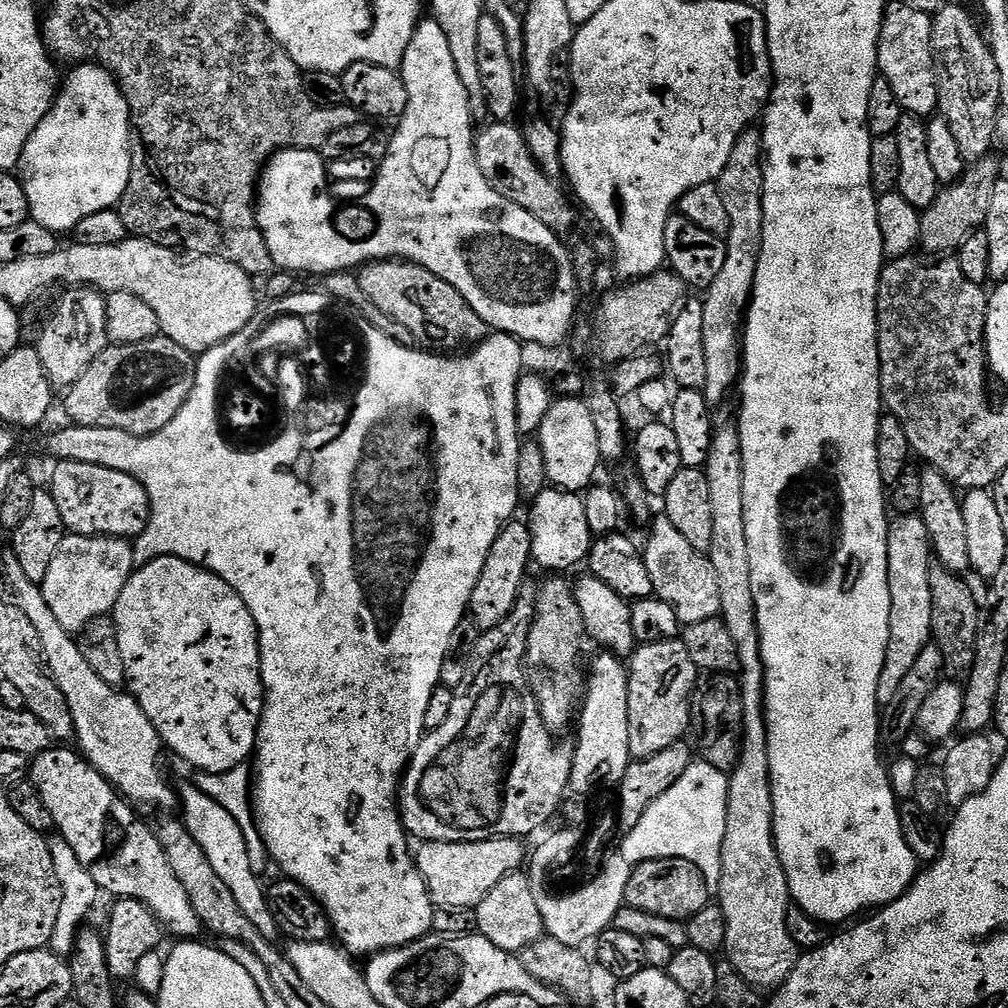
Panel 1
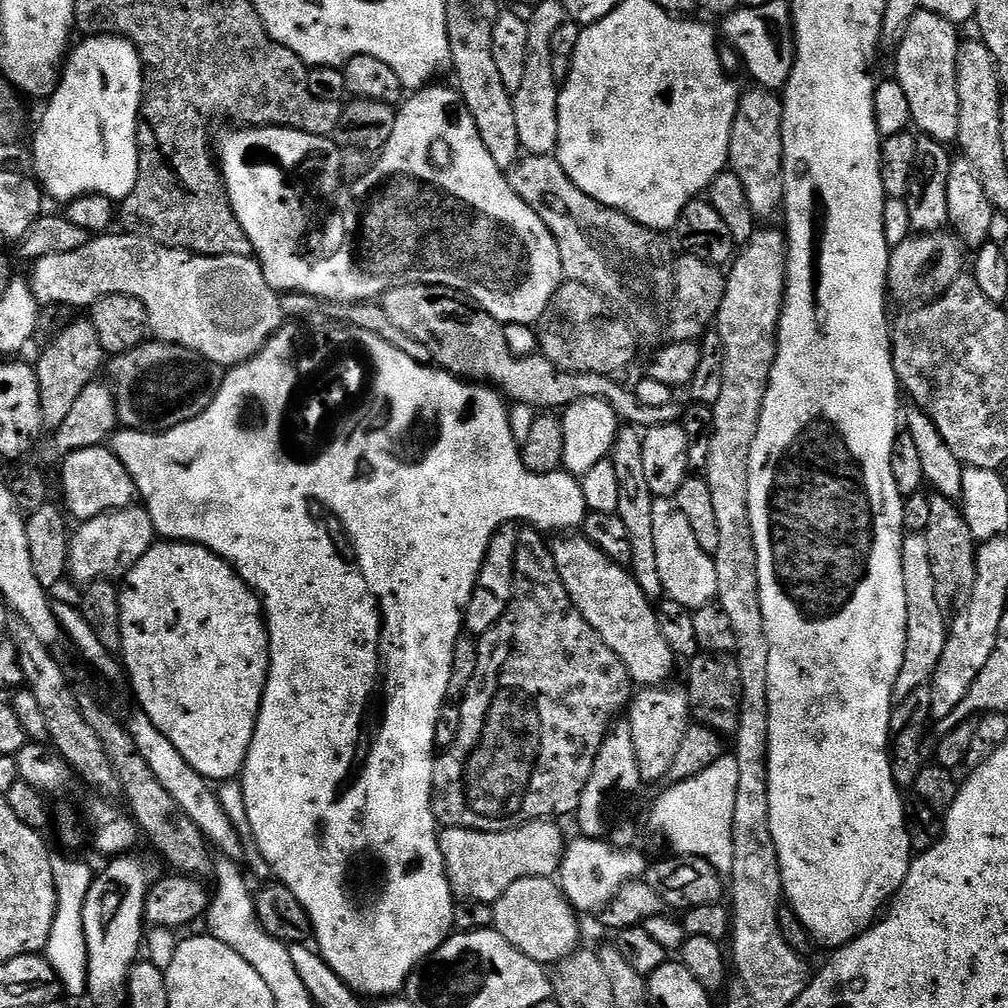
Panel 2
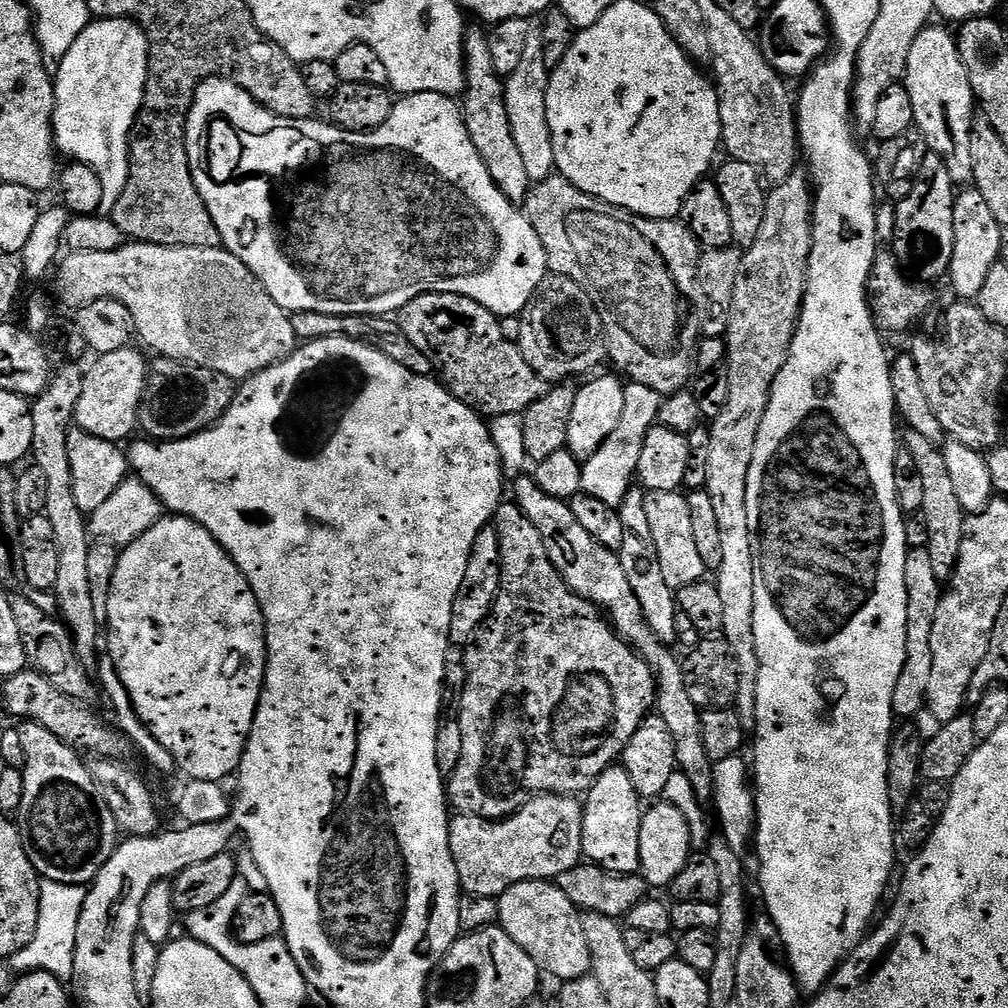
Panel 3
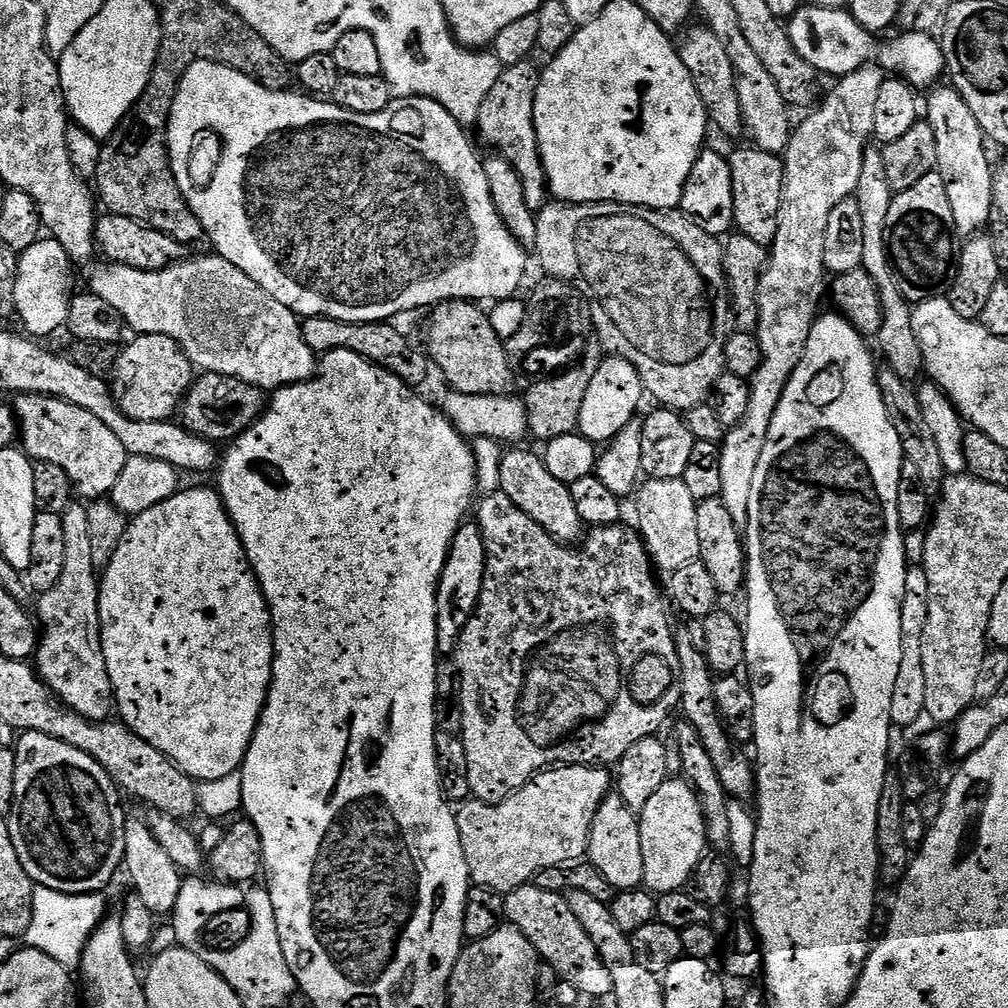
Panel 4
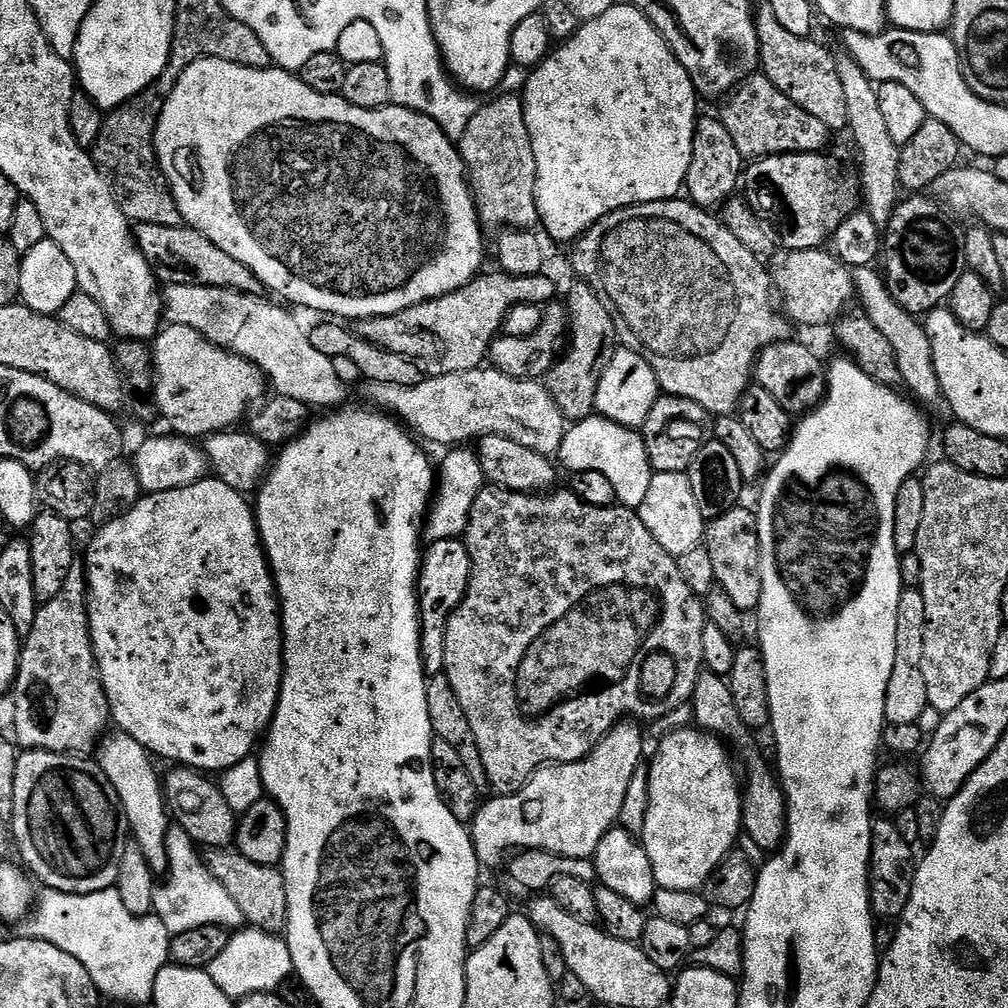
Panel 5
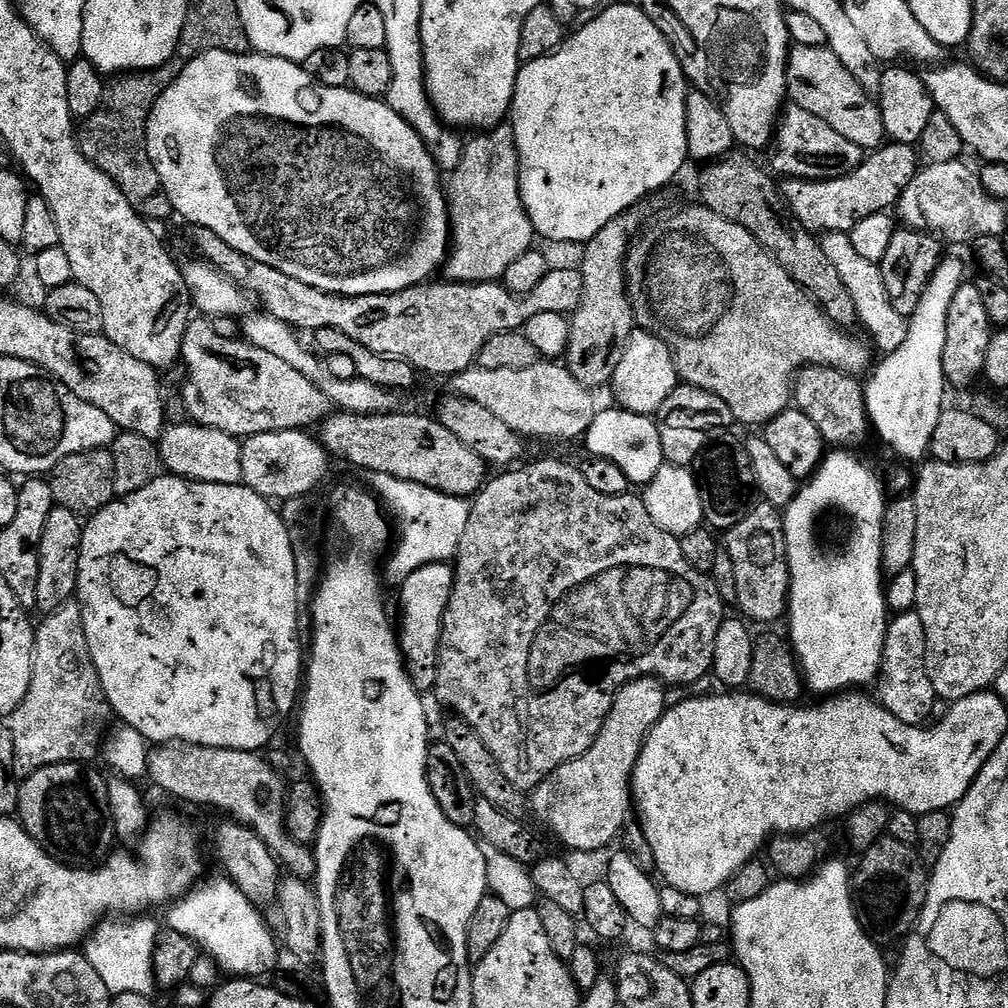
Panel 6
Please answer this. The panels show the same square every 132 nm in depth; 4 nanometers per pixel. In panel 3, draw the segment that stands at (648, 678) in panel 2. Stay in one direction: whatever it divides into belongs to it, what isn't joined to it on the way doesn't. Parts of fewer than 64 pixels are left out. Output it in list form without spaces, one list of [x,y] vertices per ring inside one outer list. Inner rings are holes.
[[[531,475],[515,477],[510,492],[514,495],[514,503],[530,518],[534,530],[542,538],[546,546],[546,554],[550,562],[558,570],[558,574],[577,592],[583,600],[601,609],[609,624],[616,629],[621,640],[627,640],[651,666],[656,674],[656,708],[658,715],[670,726],[670,738],[674,738],[674,754],[676,766],[690,782],[696,799],[701,802],[711,801],[714,796],[714,761],[706,754],[706,746],[702,742],[701,709],[690,702],[690,694],[686,694],[686,682],[681,661],[672,657],[673,649],[667,644],[658,642],[658,638],[650,630],[646,618],[642,614],[642,606],[638,606],[638,598],[634,590],[630,590],[628,571],[622,566],[619,555],[613,549],[602,546],[574,518],[574,510],[567,500],[560,500],[544,489],[539,479],[531,480]]]

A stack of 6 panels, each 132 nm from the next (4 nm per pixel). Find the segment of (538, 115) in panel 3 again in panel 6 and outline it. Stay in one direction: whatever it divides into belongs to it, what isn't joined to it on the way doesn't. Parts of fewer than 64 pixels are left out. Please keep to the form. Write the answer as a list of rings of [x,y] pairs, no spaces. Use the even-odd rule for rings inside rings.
[[[511,123],[497,124],[491,130],[481,131],[464,146],[462,162],[450,174],[452,181],[446,184],[448,222],[450,225],[450,247],[442,272],[449,281],[458,284],[491,284],[503,281],[506,269],[522,258],[522,254],[533,251],[536,231],[522,206],[520,197],[520,159]]]

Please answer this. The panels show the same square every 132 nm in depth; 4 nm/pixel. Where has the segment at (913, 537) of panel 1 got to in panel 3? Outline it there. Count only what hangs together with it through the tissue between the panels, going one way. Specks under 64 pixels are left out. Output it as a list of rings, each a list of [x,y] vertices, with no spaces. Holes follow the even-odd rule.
[[[927,548],[911,549],[906,558],[906,594],[908,613],[906,614],[906,662],[902,674],[898,674],[898,686],[894,686],[893,717],[916,716],[925,711],[928,703],[930,669],[934,667],[934,657],[930,654],[930,634],[934,630],[934,618],[940,605],[942,581],[934,578],[934,562],[930,562]]]

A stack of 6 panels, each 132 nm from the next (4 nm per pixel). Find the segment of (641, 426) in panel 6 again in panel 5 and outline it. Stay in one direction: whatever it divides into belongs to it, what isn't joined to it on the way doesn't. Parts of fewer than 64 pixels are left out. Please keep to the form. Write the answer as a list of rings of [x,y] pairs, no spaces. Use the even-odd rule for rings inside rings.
[[[599,414],[575,421],[565,431],[558,460],[561,465],[564,463],[568,467],[569,473],[598,470],[598,474],[606,474],[606,478],[610,478],[610,483],[614,485],[617,501],[636,510],[642,506],[654,475],[643,435],[631,428],[623,428],[621,424],[615,424],[613,420],[607,420]]]

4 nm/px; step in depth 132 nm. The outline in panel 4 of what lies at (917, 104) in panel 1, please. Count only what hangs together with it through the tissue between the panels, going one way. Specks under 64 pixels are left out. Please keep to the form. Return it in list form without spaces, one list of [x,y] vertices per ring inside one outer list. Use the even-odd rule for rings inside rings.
[[[939,88],[931,93],[929,100],[927,97],[926,123],[934,130],[938,142],[938,171],[946,186],[946,198],[950,198],[950,210],[954,210],[954,226],[961,237],[975,238],[994,220],[994,164],[988,161],[989,145],[970,106],[966,106],[955,88]]]

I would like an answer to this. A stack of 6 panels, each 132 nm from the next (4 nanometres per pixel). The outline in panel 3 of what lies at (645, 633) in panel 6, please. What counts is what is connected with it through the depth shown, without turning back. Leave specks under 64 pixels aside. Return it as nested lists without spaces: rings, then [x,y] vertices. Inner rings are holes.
[[[514,502],[501,503],[494,517],[494,527],[498,534],[498,546],[502,554],[500,563],[500,589],[492,612],[484,620],[484,625],[476,634],[474,643],[464,652],[466,666],[466,686],[460,696],[460,729],[462,730],[462,758],[458,762],[458,770],[446,780],[446,795],[448,803],[461,816],[480,816],[483,820],[505,820],[513,816],[525,799],[533,794],[555,794],[557,796],[576,796],[587,793],[594,786],[595,780],[612,765],[621,759],[638,726],[656,708],[656,674],[648,661],[628,643],[621,640],[616,629],[602,615],[601,609],[583,600],[577,592],[572,592],[570,586],[558,574],[554,562],[546,554],[546,546],[534,530],[530,518],[522,514],[522,510]]]

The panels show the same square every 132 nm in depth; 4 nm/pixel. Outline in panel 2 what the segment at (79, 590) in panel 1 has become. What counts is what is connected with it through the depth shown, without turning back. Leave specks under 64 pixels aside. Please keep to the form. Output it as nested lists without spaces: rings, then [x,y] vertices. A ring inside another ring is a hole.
[[[129,506],[119,508],[116,512],[107,512],[83,521],[79,528],[80,532],[73,531],[68,542],[67,575],[71,578],[73,576],[80,586],[112,582],[123,577],[154,543],[152,523],[143,506]]]

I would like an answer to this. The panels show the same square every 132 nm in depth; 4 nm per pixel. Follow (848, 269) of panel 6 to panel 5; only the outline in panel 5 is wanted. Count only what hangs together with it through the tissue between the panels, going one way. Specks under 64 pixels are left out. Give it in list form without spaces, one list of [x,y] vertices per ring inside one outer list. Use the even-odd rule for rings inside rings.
[[[875,267],[853,268],[852,277],[859,307],[864,315],[870,318],[870,322],[878,326],[879,332],[890,341],[894,356],[898,358],[898,370],[903,387],[908,387],[913,392],[911,395],[921,405],[936,403],[939,405],[942,400],[940,379],[934,370],[934,354],[930,350],[930,338],[926,334],[923,323],[906,310],[902,310],[902,306],[898,306],[898,302],[890,294],[888,281]]]

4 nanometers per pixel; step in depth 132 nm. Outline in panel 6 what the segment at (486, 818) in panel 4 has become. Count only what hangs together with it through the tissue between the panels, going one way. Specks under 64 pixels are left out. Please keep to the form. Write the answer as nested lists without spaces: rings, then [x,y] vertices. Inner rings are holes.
[[[640,676],[629,680],[626,686],[618,689],[612,697],[610,714],[602,722],[602,730],[594,738],[594,742],[578,758],[558,766],[538,787],[530,792],[530,812],[537,816],[562,843],[576,852],[600,852],[612,839],[619,837],[629,819],[632,799],[632,770],[640,757],[642,746],[650,734],[650,730],[664,716],[665,685],[655,676]]]

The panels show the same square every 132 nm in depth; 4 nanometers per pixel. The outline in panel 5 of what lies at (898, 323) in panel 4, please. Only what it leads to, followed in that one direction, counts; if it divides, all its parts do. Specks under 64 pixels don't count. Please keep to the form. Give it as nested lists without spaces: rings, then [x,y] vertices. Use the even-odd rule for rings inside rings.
[[[844,54],[839,57],[838,79],[846,93],[848,128],[850,133],[852,132],[857,150],[860,151],[858,182],[862,187],[862,204],[870,218],[874,218],[876,224],[884,226],[895,212],[898,197],[902,192],[898,178],[901,145],[896,144],[894,138],[890,138],[882,109],[878,106],[878,94],[873,80],[862,70],[862,66],[858,66],[858,62],[854,62],[852,56]]]

